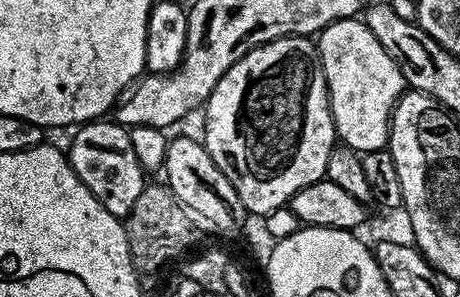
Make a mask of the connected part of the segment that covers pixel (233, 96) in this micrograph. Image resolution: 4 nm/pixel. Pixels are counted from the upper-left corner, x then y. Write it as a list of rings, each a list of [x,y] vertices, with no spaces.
[[[284,36],[278,40],[267,42],[255,50],[251,50],[243,58],[239,58],[239,62],[235,62],[235,66],[231,66],[231,70],[227,70],[227,74],[223,74],[223,78],[219,78],[219,82],[213,87],[213,92],[204,105],[204,112],[206,124],[203,143],[205,149],[211,154],[215,166],[219,166],[219,170],[223,170],[227,182],[231,182],[231,186],[235,186],[235,194],[239,194],[246,213],[249,214],[265,217],[276,208],[284,208],[294,194],[303,190],[303,186],[311,186],[311,182],[322,179],[326,175],[328,159],[331,157],[334,145],[338,143],[337,131],[333,125],[333,115],[329,109],[329,91],[325,85],[325,72],[321,68],[321,59],[317,56],[317,45],[307,36]]]

